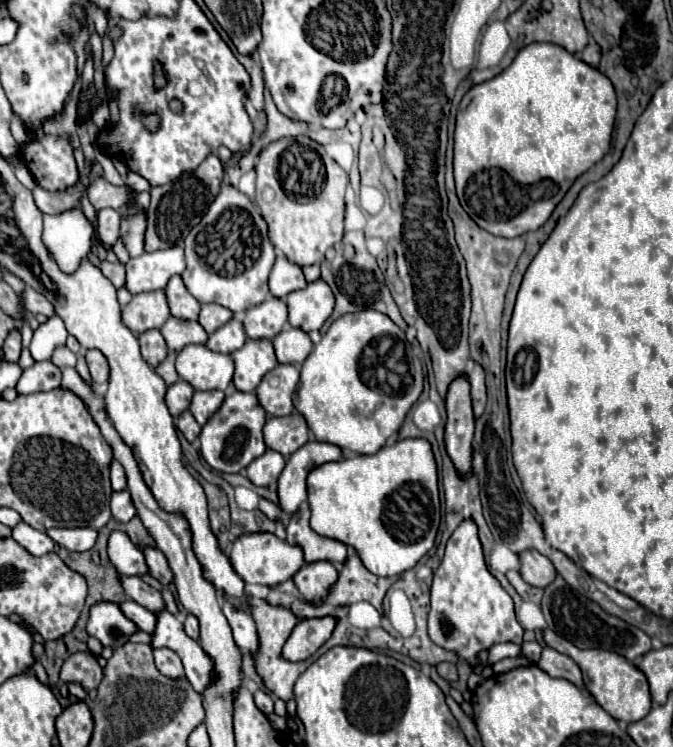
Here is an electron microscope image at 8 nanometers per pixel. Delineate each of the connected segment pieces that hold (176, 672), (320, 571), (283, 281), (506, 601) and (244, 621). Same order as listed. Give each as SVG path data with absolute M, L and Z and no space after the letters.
M161 647L161 649L153 649L153 653L155 653L155 665L163 675L167 675L171 679L177 679L183 675L183 665L175 651Z
M329 561L305 563L293 575L293 581L301 591L301 597L305 597L307 601L319 603L327 595L329 587L337 581L337 569Z
M279 253L277 261L273 265L271 277L269 277L269 291L275 297L285 297L291 291L303 289L305 285L307 285L307 281L305 281L305 275L303 275L301 267L291 263L283 253Z
M463 521L447 541L445 557L433 575L429 637L445 651L457 653L469 667L479 669L479 653L497 643L523 643L523 627L515 619L513 599L489 573L477 537L477 525Z
M225 601L223 613L233 629L233 637L239 649L247 649L249 653L259 651L259 635L255 631L255 621L245 609L235 609L229 601Z

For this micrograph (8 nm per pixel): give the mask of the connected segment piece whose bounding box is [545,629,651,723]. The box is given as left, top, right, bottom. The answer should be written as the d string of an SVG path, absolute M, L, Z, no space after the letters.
M545 629L545 641L549 647L553 647L559 653L569 655L583 671L583 679L585 679L585 687L589 689L589 693L593 695L593 699L617 721L639 721L643 719L649 709L651 709L651 695L649 695L649 683L643 675L643 671L639 671L639 667L635 667L633 663L627 663L627 659L619 653L607 651L607 649L587 649L587 651L579 651L579 647L575 647L571 641L555 635L551 629Z

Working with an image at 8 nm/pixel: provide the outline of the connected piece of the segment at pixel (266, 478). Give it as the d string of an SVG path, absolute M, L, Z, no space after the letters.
M267 449L259 459L255 459L255 463L249 463L247 467L247 477L255 483L255 485L273 485L277 483L279 473L285 467L285 457L273 449Z

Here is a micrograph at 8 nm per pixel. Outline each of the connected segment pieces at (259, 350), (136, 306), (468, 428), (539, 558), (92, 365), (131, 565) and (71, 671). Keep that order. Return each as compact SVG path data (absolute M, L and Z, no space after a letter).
M247 339L245 345L233 353L233 361L233 383L239 391L255 391L263 375L279 363L269 339Z
M149 291L133 295L131 303L123 307L123 323L135 333L159 329L171 317L165 291Z
M463 377L451 383L445 405L447 405L447 425L445 425L447 453L459 475L469 475L473 459L471 443L473 443L475 417L471 409L469 383Z
M535 549L523 551L519 559L521 559L521 577L533 587L545 589L557 575L553 563Z
M97 349L87 351L85 359L87 359L87 365L89 365L89 371L91 371L93 381L95 381L97 385L105 385L105 383L107 383L107 377L109 377L107 359L105 359Z
M113 531L109 535L107 553L109 553L111 565L121 575L145 575L147 573L143 553L131 543L131 539L125 531Z
M85 651L85 653L75 653L65 661L59 677L65 683L79 683L83 689L95 691L103 673L101 673L101 665L97 663L95 655Z

